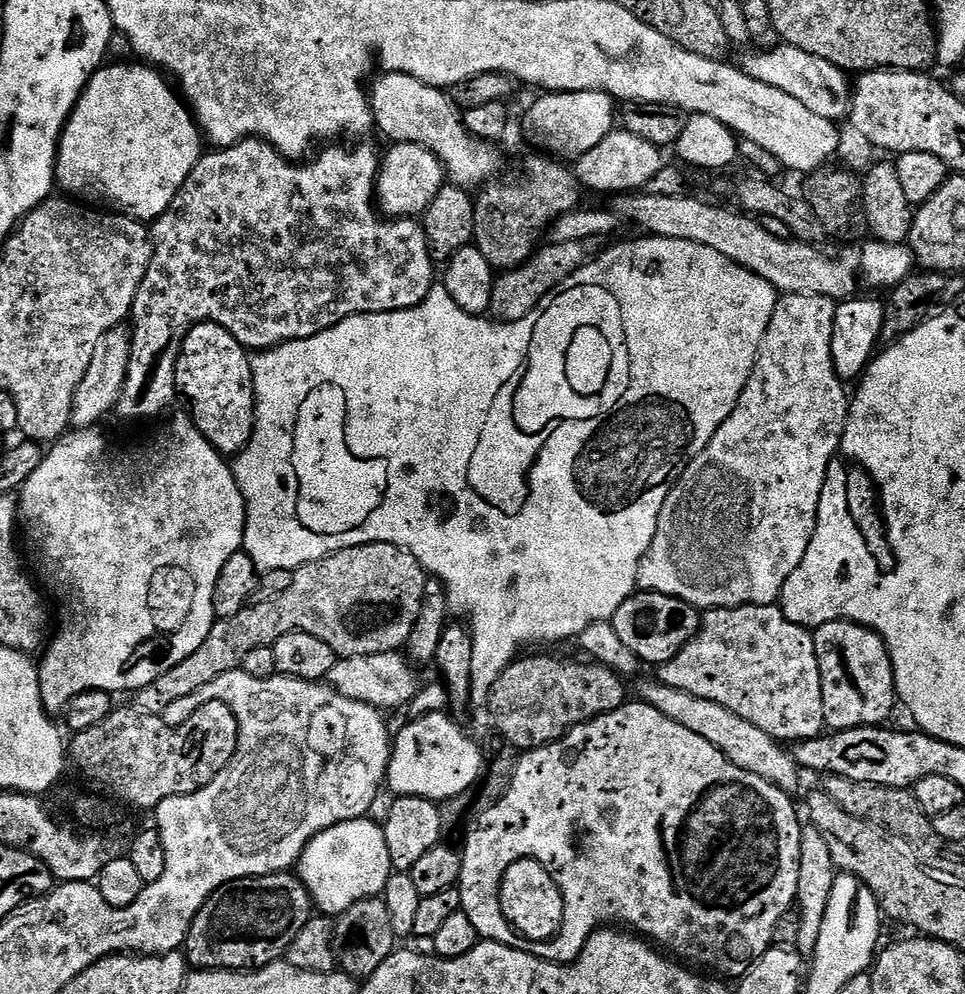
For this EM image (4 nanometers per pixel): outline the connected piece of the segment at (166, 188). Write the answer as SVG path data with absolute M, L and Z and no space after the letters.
M112 62L97 68L88 87L80 93L80 100L60 135L56 184L64 187L69 197L85 205L99 206L132 220L155 222L170 202L174 202L174 194L182 190L182 182L186 182L190 170L194 170L200 157L205 155L206 144L192 109L170 83L169 77L161 69L143 62L130 63Z

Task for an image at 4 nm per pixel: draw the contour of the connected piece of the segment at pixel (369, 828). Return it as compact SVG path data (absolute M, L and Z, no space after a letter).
M372 818L330 826L305 846L298 865L300 881L312 895L313 905L329 918L342 915L358 902L379 897L393 874L383 827Z

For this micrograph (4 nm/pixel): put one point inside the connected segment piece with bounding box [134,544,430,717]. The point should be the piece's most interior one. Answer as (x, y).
(365, 599)

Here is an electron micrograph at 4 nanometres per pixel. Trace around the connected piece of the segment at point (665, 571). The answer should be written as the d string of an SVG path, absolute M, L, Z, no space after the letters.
M806 294L781 295L774 306L774 314L770 318L770 326L766 326L766 334L760 343L760 352L756 355L756 365L726 422L710 438L710 446L698 454L678 478L678 482L670 490L666 502L662 502L662 514L658 514L658 530L654 530L654 542L650 542L650 550L640 560L638 566L637 585L645 592L657 592L678 598L682 602L690 602L695 608L741 608L747 604L776 604L780 599L782 586L786 586L786 578L798 570L810 542L814 538L816 519L818 518L818 502L822 498L824 483L828 477L828 467L837 459L840 443L848 421L848 405L850 392L847 392L845 381L838 378L834 370L834 362L830 354L830 342L834 334L834 314L837 301L829 296L807 296Z

